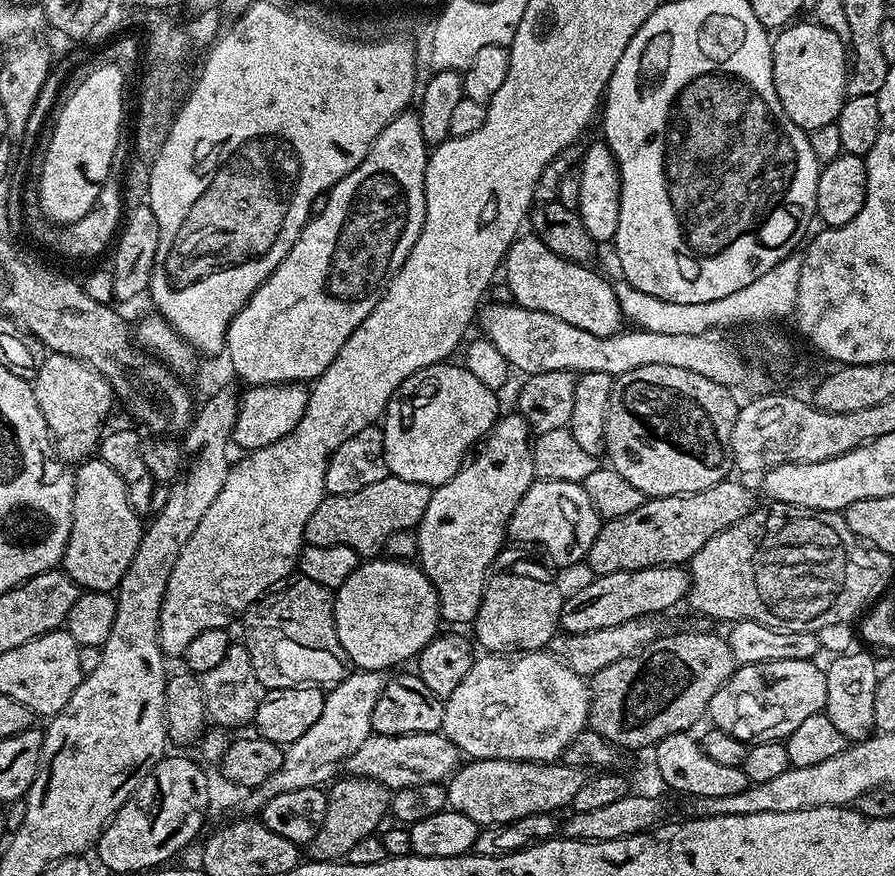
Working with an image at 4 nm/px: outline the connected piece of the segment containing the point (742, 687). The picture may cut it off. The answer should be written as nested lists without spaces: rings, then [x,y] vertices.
[[[786,658],[778,662],[758,662],[757,664],[741,664],[732,676],[720,687],[718,694],[710,698],[707,719],[711,727],[722,730],[734,738],[745,742],[761,740],[787,741],[794,729],[805,718],[824,712],[826,706],[826,671],[819,668],[816,660],[795,660]]]

